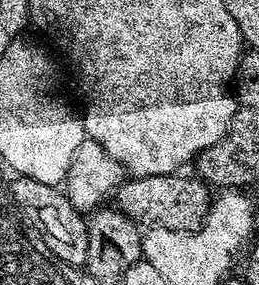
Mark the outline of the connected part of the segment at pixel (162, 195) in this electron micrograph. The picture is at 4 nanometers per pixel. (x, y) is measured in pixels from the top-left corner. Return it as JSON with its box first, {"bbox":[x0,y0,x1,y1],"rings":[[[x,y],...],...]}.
{"bbox":[114,172,214,230],"rings":[[[177,172],[125,180],[114,191],[115,209],[121,210],[141,228],[157,226],[171,230],[198,230],[209,217],[214,194],[207,182],[196,176],[187,178],[186,175],[187,173]]]}

